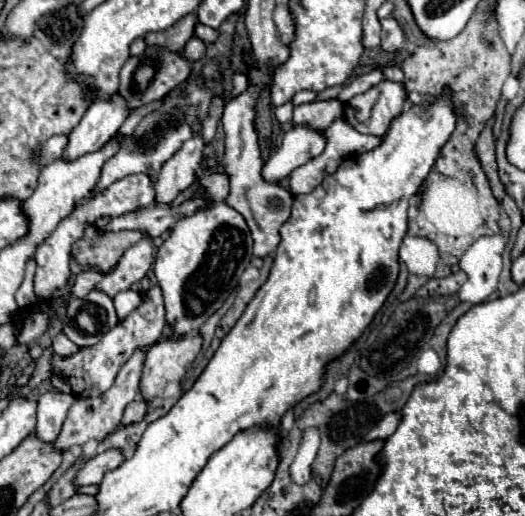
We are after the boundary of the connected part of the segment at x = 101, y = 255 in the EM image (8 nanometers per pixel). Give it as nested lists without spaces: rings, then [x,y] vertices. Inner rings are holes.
[[[87,225],[81,239],[73,243],[71,257],[85,267],[97,269],[99,273],[111,271],[123,251],[143,237],[141,231],[117,231],[101,233],[97,227]]]

